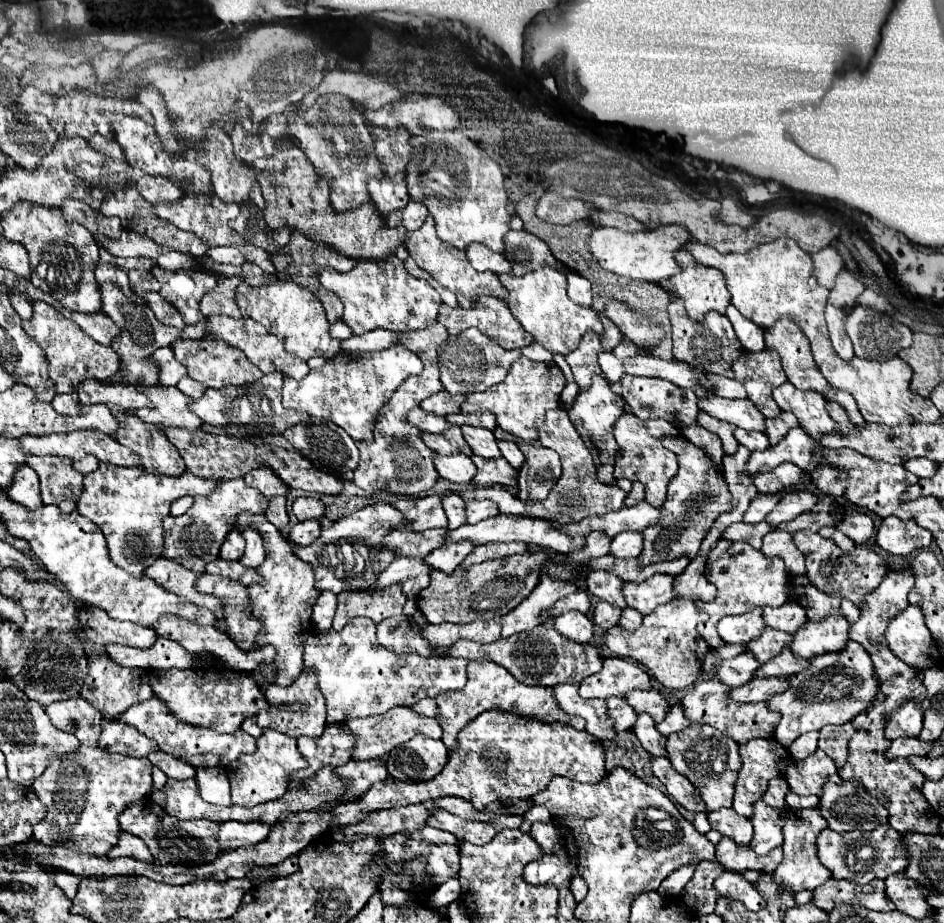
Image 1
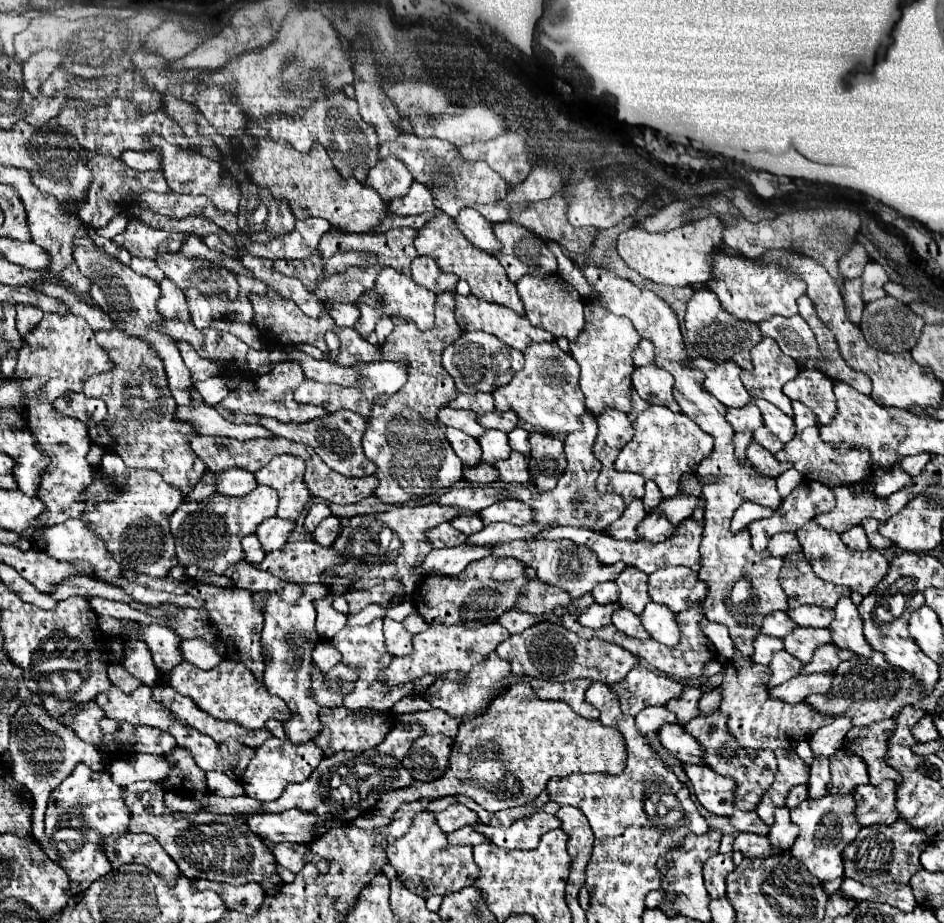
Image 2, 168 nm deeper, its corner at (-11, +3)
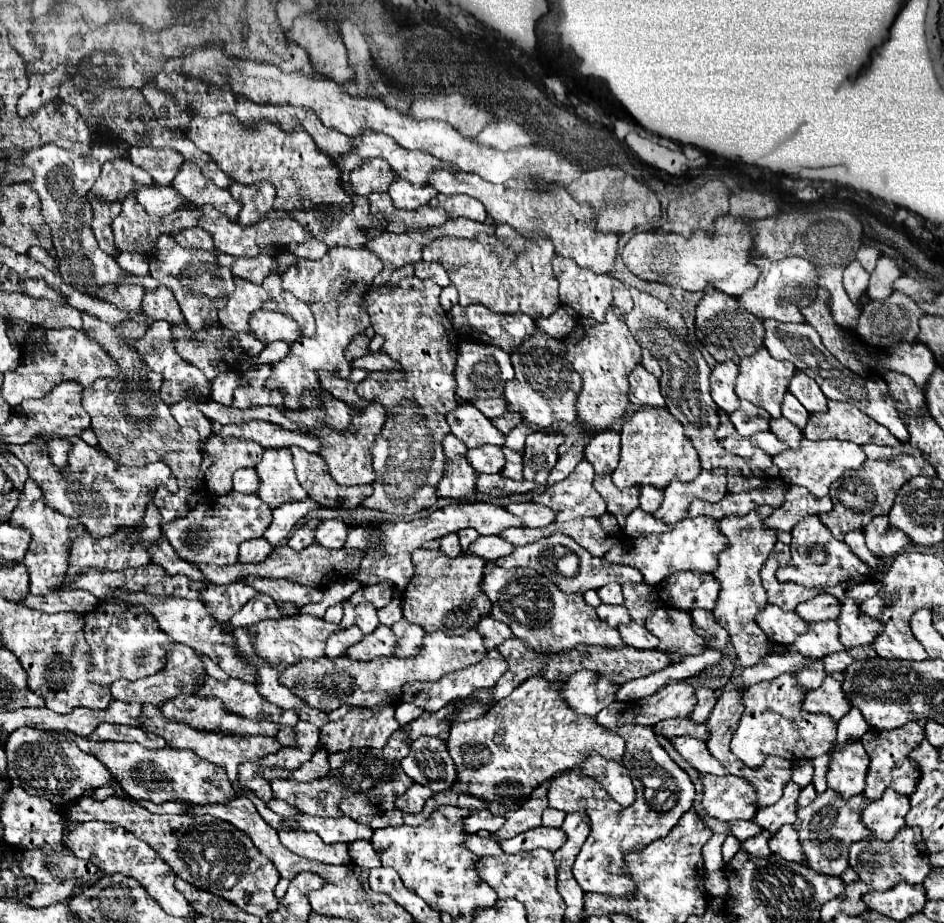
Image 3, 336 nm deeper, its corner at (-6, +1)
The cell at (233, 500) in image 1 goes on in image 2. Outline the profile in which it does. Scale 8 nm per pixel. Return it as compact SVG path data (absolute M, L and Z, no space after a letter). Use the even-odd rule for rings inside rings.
M258 485L256 491L250 491L248 495L242 497L224 497L224 495L216 495L216 499L210 501L184 501L174 515L170 517L170 531L176 539L176 555L178 555L178 563L180 565L196 565L200 569L212 571L212 573L224 573L232 563L238 563L240 559L244 559L244 551L242 551L242 537L252 535L256 531L256 527L268 519L276 515L276 507L278 507L278 495L276 491L272 491L272 487L264 487Z

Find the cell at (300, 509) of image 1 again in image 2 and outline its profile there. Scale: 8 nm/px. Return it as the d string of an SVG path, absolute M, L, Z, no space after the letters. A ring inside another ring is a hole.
M316 503L316 505L312 505L312 507L308 509L308 513L306 513L306 521L304 521L304 529L306 529L306 533L312 533L312 531L316 529L316 525L318 525L322 519L326 519L328 515L332 515L332 511L330 511L328 505L324 505L324 503Z

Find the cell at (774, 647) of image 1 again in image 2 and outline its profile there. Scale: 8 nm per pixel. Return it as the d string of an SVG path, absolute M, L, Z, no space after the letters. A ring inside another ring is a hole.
M796 627L790 635L782 639L784 651L800 659L802 663L810 661L814 649L818 645L830 643L830 629L814 629L814 627Z

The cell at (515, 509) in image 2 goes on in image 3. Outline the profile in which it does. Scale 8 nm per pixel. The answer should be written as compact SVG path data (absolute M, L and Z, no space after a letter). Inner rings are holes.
M517 503L509 505L507 511L521 517L525 527L545 527L555 521L555 511L541 503Z

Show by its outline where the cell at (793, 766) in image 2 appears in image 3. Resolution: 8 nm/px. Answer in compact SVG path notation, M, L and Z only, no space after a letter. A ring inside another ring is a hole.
M793 781L785 785L783 797L769 807L761 807L755 815L755 823L771 833L777 833L779 827L783 825L793 825L797 821L797 797L799 797L801 787Z

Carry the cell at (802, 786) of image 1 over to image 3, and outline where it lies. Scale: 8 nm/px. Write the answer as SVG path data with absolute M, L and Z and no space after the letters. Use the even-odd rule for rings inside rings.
M851 739L843 749L831 753L827 783L841 797L861 795L865 791L865 777L869 769L869 755L861 739Z

